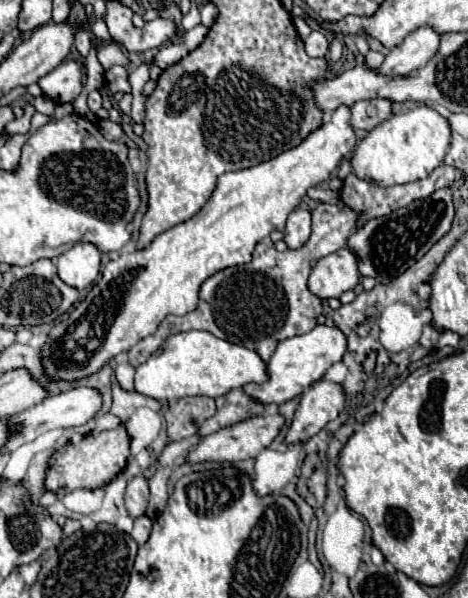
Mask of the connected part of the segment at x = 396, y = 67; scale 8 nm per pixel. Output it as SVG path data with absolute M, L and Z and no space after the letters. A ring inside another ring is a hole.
M421 27L413 33L409 33L409 37L405 37L405 41L397 47L393 47L389 51L389 55L385 55L385 61L375 69L379 75L409 75L415 69L425 67L425 63L433 57L433 53L437 53L437 45L439 45L439 33L435 33L429 27Z

